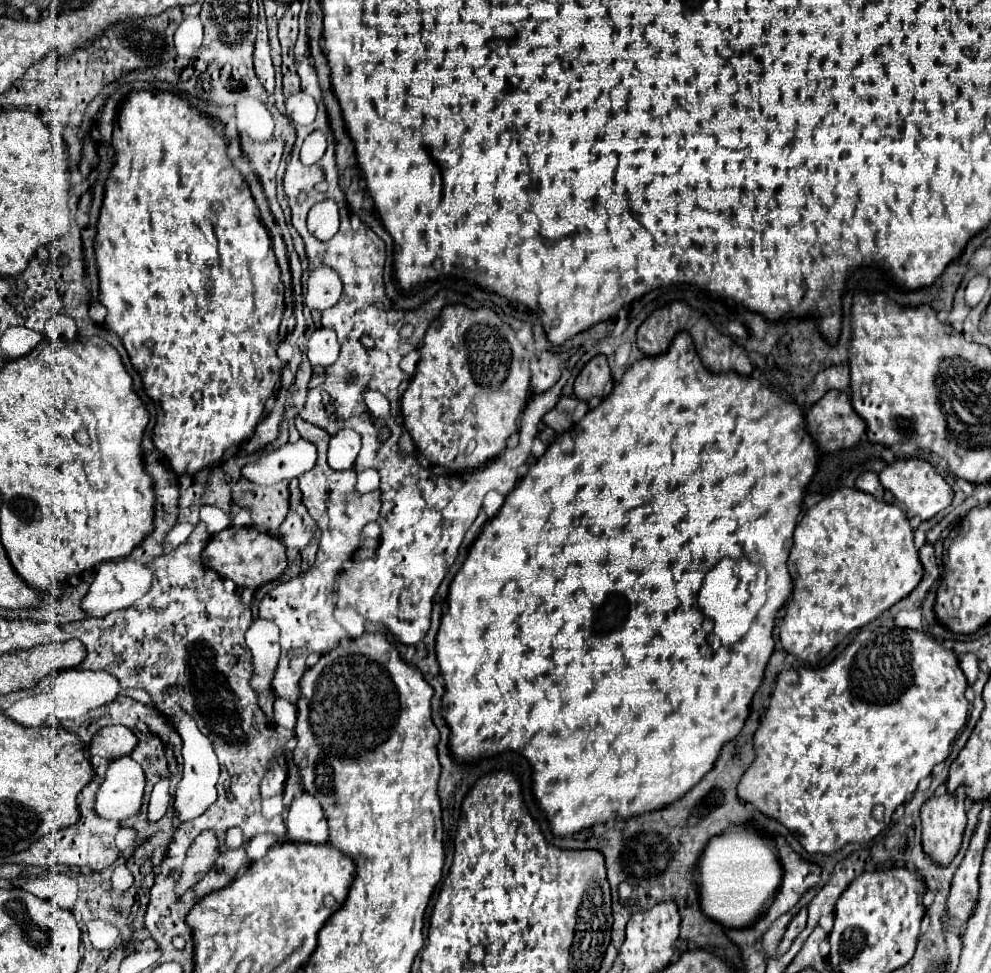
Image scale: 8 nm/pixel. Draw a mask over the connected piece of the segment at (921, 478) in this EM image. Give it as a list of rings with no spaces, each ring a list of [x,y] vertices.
[[[909,457],[909,459],[897,459],[895,463],[887,465],[881,473],[879,473],[881,485],[891,491],[903,505],[909,517],[919,515],[923,521],[931,519],[933,515],[937,515],[939,511],[943,511],[945,507],[951,505],[953,501],[953,489],[951,485],[923,459],[917,457]]]

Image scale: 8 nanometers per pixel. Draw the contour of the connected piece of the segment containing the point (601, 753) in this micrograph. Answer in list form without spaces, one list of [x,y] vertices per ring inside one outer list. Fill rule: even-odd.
[[[679,333],[675,335],[675,339],[671,341],[671,347],[667,353],[663,355],[657,355],[657,357],[643,357],[641,361],[637,361],[625,375],[623,379],[613,387],[611,395],[607,399],[601,401],[599,407],[591,409],[579,423],[575,423],[569,431],[561,433],[549,447],[547,451],[537,459],[535,465],[531,465],[531,469],[527,471],[527,475],[519,481],[519,485],[505,497],[505,503],[503,507],[499,509],[499,513],[485,523],[483,527],[483,533],[479,535],[479,539],[473,543],[473,547],[469,549],[469,555],[463,563],[463,567],[459,569],[459,573],[455,575],[451,587],[449,587],[449,597],[447,597],[447,613],[441,617],[441,627],[439,627],[439,633],[437,633],[437,661],[439,661],[439,669],[441,669],[441,677],[447,685],[445,689],[445,695],[443,695],[443,705],[441,705],[441,715],[445,719],[445,723],[449,725],[451,729],[451,735],[449,735],[449,749],[453,753],[453,757],[459,761],[459,763],[471,763],[471,761],[477,761],[481,757],[493,757],[493,755],[499,755],[503,751],[517,751],[521,753],[529,763],[531,763],[531,769],[533,769],[533,795],[541,807],[541,811],[547,815],[547,821],[551,825],[551,831],[555,837],[567,837],[567,835],[575,835],[583,829],[589,829],[593,825],[599,825],[599,823],[607,823],[609,819],[629,819],[629,817],[635,817],[635,815],[643,815],[643,813],[649,813],[649,811],[657,811],[657,809],[663,809],[667,805],[671,805],[675,799],[681,799],[691,787],[695,787],[695,783],[699,783],[699,779],[703,779],[703,775],[707,771],[711,771],[711,767],[715,765],[715,759],[719,757],[719,751],[723,749],[725,743],[729,743],[731,739],[735,739],[743,725],[745,725],[745,719],[749,715],[749,703],[751,703],[751,697],[753,693],[757,691],[757,687],[761,685],[761,679],[763,679],[763,671],[765,671],[765,665],[773,653],[773,621],[775,621],[775,615],[777,611],[781,609],[781,605],[785,603],[785,599],[791,595],[793,587],[791,587],[791,577],[789,577],[789,571],[787,571],[787,555],[793,547],[793,529],[795,529],[795,523],[797,523],[797,517],[801,513],[801,503],[803,503],[803,487],[809,483],[809,479],[813,477],[815,473],[815,467],[817,467],[817,445],[813,441],[813,437],[807,433],[805,429],[805,419],[803,419],[803,411],[799,405],[783,399],[783,395],[777,395],[775,391],[767,389],[761,385],[761,381],[753,379],[753,377],[743,377],[743,375],[737,375],[737,373],[711,373],[703,367],[701,359],[697,357],[695,353],[695,347],[693,347],[693,341],[687,333]],[[739,555],[747,555],[753,563],[761,563],[765,565],[767,569],[767,603],[763,605],[763,609],[759,611],[755,623],[751,625],[751,629],[747,631],[747,635],[739,641],[739,643],[733,643],[731,647],[721,647],[719,651],[711,651],[709,643],[707,643],[707,637],[711,633],[711,627],[713,623],[697,609],[697,591],[701,587],[701,581],[705,577],[707,571],[711,571],[711,567],[723,559],[723,557],[739,557]]]

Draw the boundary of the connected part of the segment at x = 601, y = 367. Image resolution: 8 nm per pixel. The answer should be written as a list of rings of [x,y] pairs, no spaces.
[[[603,355],[593,357],[575,379],[575,397],[589,403],[593,397],[603,397],[605,385],[611,381],[611,369]]]

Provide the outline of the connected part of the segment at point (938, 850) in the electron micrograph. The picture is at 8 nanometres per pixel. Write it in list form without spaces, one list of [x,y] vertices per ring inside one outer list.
[[[959,787],[953,795],[933,795],[923,807],[921,807],[921,823],[923,823],[923,851],[935,859],[941,867],[947,867],[951,859],[959,853],[963,831],[965,831],[965,789]]]

